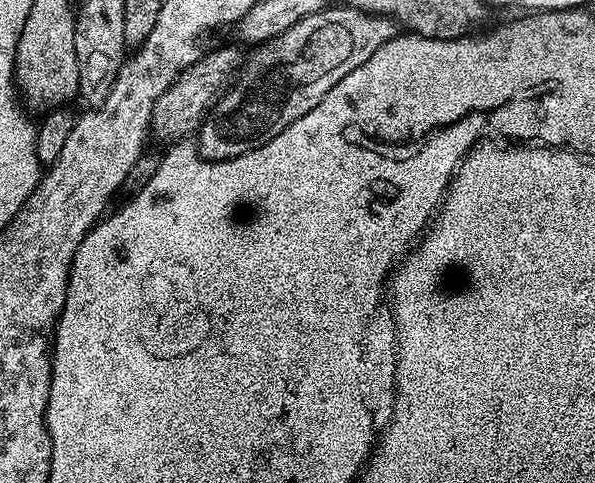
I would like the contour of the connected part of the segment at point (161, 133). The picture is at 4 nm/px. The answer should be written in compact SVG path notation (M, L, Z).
M221 47L202 54L191 67L173 81L171 87L153 105L150 130L164 143L181 143L192 138L208 116L209 107L222 96L244 64L245 53L237 47Z

